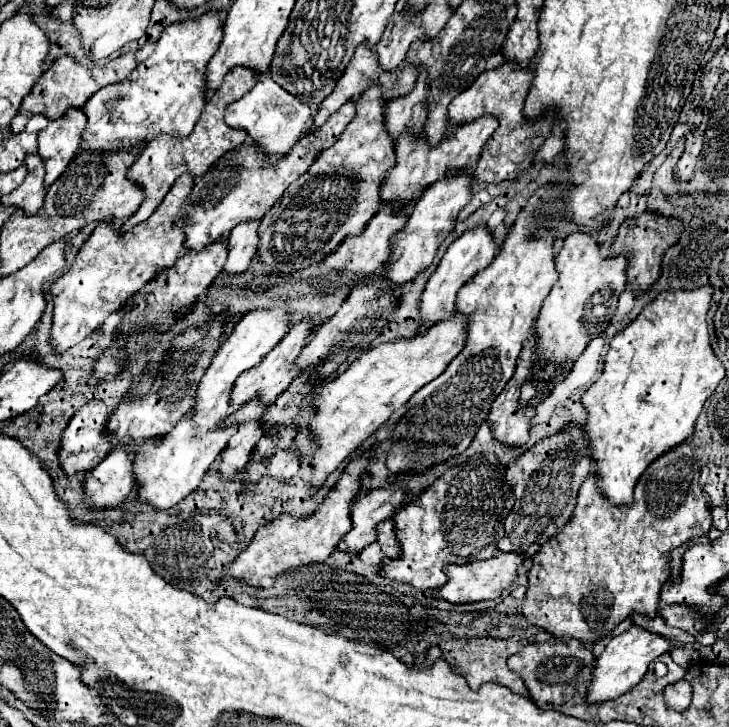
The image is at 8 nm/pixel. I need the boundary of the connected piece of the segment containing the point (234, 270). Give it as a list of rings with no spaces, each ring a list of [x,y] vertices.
[[[260,220],[256,224],[238,224],[232,234],[228,236],[228,260],[222,268],[224,274],[228,276],[238,276],[244,274],[256,254],[256,228],[260,226]]]

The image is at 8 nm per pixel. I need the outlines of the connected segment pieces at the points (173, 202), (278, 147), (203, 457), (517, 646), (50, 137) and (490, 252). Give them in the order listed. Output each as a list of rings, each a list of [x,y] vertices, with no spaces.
[[[180,176],[180,180],[172,184],[170,192],[154,210],[154,214],[126,234],[114,232],[112,224],[100,222],[96,226],[92,236],[78,250],[72,268],[54,280],[48,288],[54,300],[50,346],[56,354],[64,354],[72,346],[80,344],[86,336],[98,330],[112,312],[124,308],[146,282],[150,282],[158,272],[176,264],[184,252],[184,238],[180,232],[172,232],[168,224],[172,224],[172,216],[176,216],[180,204],[188,200],[190,190],[192,178]]]
[[[264,74],[258,84],[246,96],[230,104],[224,114],[224,122],[234,130],[244,130],[248,138],[260,148],[268,164],[276,164],[292,150],[296,140],[302,136],[302,130],[306,130],[310,118],[312,110],[304,102],[284,92],[284,88],[280,88],[270,78],[270,74]]]
[[[184,416],[176,428],[160,440],[160,444],[142,444],[134,450],[134,480],[138,484],[138,500],[150,504],[154,510],[168,510],[180,504],[190,492],[198,488],[204,474],[210,470],[214,460],[226,448],[236,428],[222,428],[220,424],[204,436],[192,434],[192,416]]]
[[[512,636],[512,638],[472,638],[472,640],[448,640],[448,642],[440,642],[440,650],[444,660],[454,668],[454,672],[460,672],[466,680],[470,688],[480,688],[486,682],[494,682],[494,684],[502,684],[506,688],[510,688],[516,694],[528,696],[528,690],[524,688],[524,682],[520,680],[520,676],[512,674],[512,670],[508,670],[506,660],[510,656],[510,652],[518,652],[528,644],[526,638],[520,636]]]
[[[74,110],[66,112],[60,120],[52,120],[40,134],[38,134],[38,154],[44,160],[44,186],[48,188],[54,184],[74,154],[80,148],[80,136],[86,128],[84,112]]]
[[[474,228],[470,232],[464,232],[460,238],[456,238],[448,246],[442,262],[438,264],[436,272],[430,276],[430,280],[422,292],[422,298],[420,298],[420,330],[430,328],[430,326],[450,318],[458,290],[468,280],[472,280],[480,270],[484,270],[494,260],[494,256],[496,256],[496,244],[492,240],[492,234],[486,228]]]

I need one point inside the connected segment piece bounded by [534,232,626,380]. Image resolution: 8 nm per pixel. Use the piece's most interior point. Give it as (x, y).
(579, 306)

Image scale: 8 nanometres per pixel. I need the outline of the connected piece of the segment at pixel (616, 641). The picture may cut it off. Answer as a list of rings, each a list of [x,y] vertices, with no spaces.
[[[632,626],[628,632],[610,638],[606,644],[606,650],[596,660],[596,668],[592,672],[592,682],[588,686],[584,700],[588,704],[602,704],[608,700],[616,700],[618,696],[632,690],[648,672],[650,662],[668,650],[670,650],[670,640],[666,636],[652,634],[648,630],[642,630],[640,626]]]

